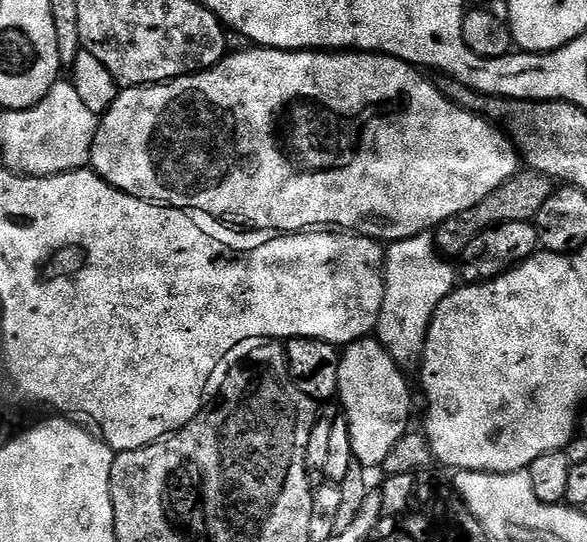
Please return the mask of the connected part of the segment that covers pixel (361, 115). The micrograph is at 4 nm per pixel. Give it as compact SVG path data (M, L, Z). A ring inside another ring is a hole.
M249 45L246 48L246 51L237 51L234 55L233 52L226 54L225 58L220 59L215 66L209 67L205 71L196 71L194 75L180 75L177 79L170 79L168 83L153 83L150 87L124 88L118 94L115 105L111 105L109 112L100 116L97 131L94 134L92 170L96 171L101 178L107 180L115 189L119 189L131 197L145 199L148 203L160 203L162 207L178 207L180 211L196 213L198 216L210 215L213 219L222 219L225 223L234 223L235 226L246 227L249 231L296 233L310 229L325 229L330 225L336 225L346 232L368 235L370 239L378 241L396 241L432 232L443 221L447 221L447 217L455 217L455 213L463 213L463 209L471 209L471 205L479 205L479 201L483 201L483 197L487 197L487 193L495 193L495 189L499 189L499 185L503 185L503 181L507 181L512 175L516 175L519 170L519 152L500 126L494 125L484 115L475 115L466 107L461 107L458 103L452 103L440 86L436 87L431 80L424 79L421 76L424 74L418 68L412 67L410 63L404 63L401 59L396 59L390 55L376 53L326 53L321 49L280 51L274 47L258 47L256 45Z

